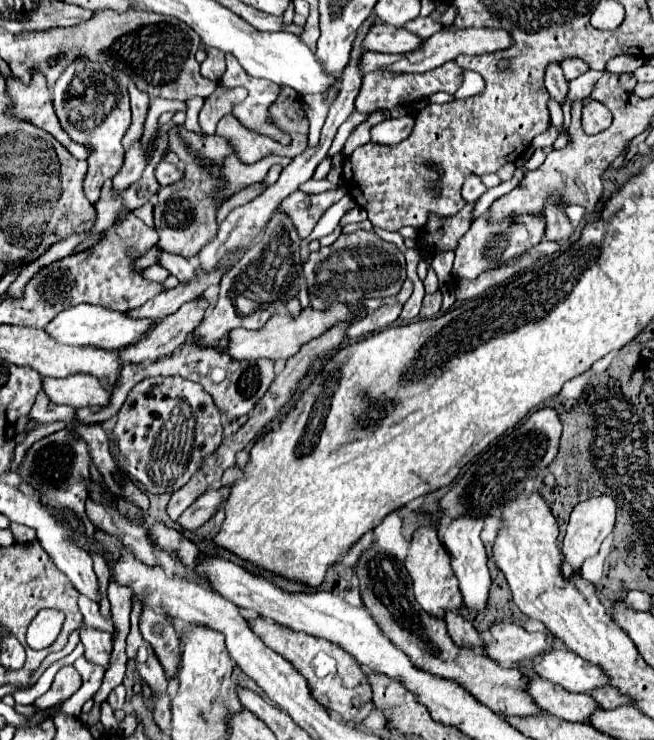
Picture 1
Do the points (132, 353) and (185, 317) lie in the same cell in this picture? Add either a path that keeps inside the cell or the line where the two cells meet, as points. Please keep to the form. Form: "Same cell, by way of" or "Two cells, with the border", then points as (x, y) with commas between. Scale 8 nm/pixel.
Same cell, by way of (156, 335)

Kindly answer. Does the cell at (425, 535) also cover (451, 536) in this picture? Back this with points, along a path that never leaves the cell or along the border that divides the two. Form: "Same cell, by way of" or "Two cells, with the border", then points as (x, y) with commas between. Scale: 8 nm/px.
Two cells, with the border (438, 532), (439, 539), (450, 553), (451, 567), (453, 568), (455, 579), (458, 579), (459, 591), (462, 593), (464, 606)

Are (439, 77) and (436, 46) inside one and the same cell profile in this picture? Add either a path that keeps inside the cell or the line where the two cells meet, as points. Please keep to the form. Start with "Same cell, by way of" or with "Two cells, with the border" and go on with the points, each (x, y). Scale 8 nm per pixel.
Two cells, with the border (384, 70), (392, 71), (393, 73), (424, 73), (434, 70), (434, 68), (438, 68), (438, 66), (442, 66), (446, 62), (456, 61)

